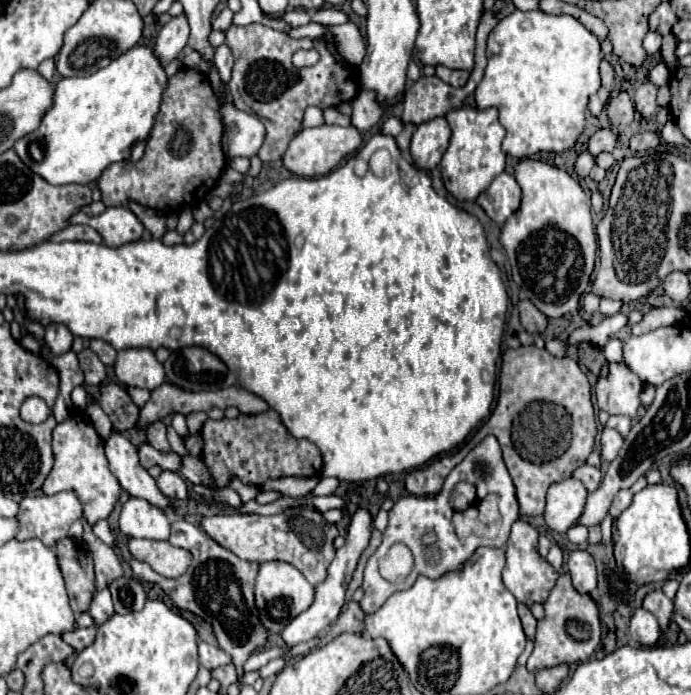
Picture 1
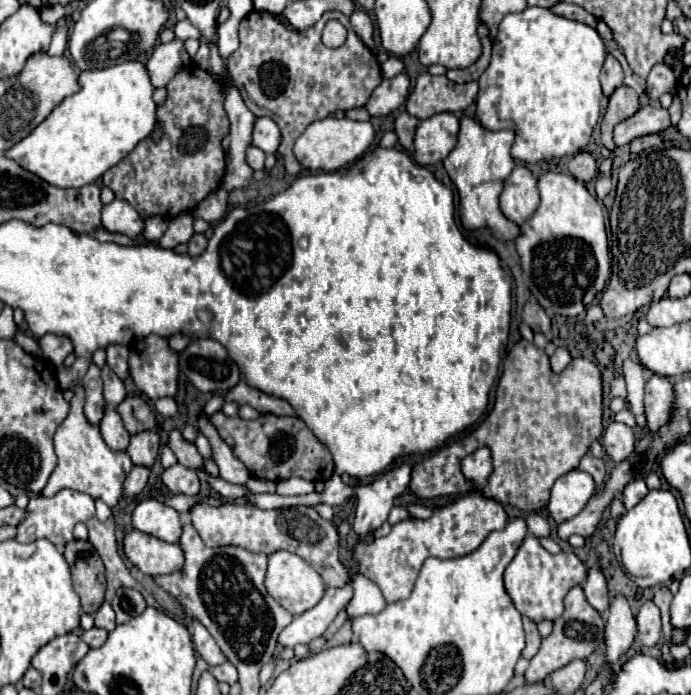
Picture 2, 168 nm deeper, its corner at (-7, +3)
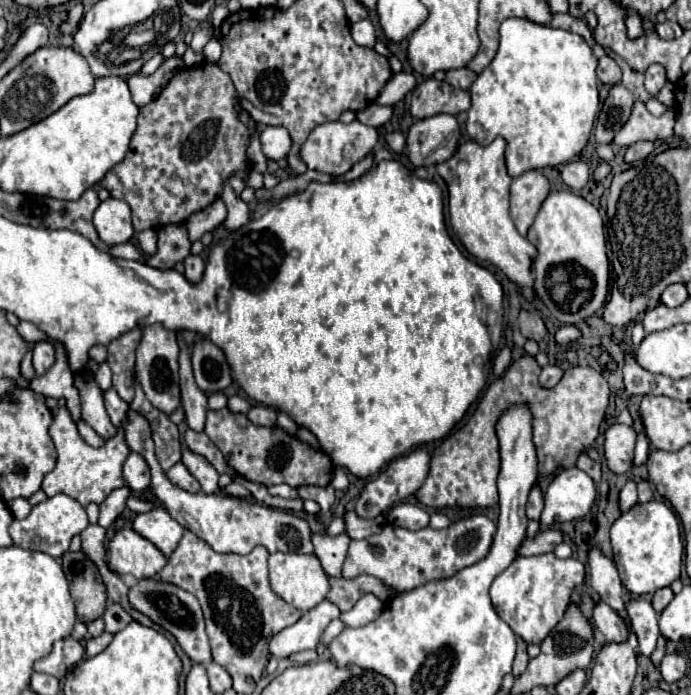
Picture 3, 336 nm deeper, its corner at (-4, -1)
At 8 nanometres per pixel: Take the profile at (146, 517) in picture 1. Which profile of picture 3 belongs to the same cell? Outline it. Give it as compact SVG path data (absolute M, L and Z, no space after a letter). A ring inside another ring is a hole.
M157 506L151 512L137 514L133 522L133 530L139 532L143 538L151 540L165 556L173 552L173 548L179 544L183 532L181 524L169 516L165 506Z

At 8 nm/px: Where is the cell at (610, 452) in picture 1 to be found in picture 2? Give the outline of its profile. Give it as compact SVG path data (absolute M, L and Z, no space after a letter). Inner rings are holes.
M612 422L602 436L602 444L606 448L606 454L618 464L624 462L632 452L634 452L634 430L626 424Z

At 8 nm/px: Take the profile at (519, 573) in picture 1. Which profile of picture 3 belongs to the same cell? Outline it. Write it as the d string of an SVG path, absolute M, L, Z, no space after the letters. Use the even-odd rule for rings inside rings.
M553 552L541 554L541 556L517 556L509 568L505 568L491 584L491 602L497 610L497 614L513 628L517 636L521 636L527 644L539 644L543 638L561 622L565 608L571 600L571 594L577 586L583 586L585 568L577 558L557 558Z

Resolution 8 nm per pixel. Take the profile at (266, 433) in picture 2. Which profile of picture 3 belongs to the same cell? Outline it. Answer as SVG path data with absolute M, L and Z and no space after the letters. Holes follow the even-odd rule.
M227 408L209 412L205 434L221 450L227 464L251 482L263 486L285 482L299 488L307 484L327 486L333 478L333 462L325 452L311 448L307 442L301 442L297 436L291 436L277 426L255 426L245 414L231 414Z

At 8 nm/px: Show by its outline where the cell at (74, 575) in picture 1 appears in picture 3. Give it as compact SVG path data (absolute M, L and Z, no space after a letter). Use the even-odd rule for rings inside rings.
M65 552L61 562L67 578L71 580L71 596L75 600L79 620L89 624L103 616L107 594L95 564L83 552Z

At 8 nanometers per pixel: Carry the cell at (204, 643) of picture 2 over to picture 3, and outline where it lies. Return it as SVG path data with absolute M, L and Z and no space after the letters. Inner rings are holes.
M147 578L147 580L139 580L129 590L129 600L131 600L133 608L147 614L155 624L169 630L193 662L207 666L213 660L209 638L205 634L205 622L201 616L201 608L199 608L197 598L193 594L189 594L189 592L185 592L173 584L165 584L159 578Z

